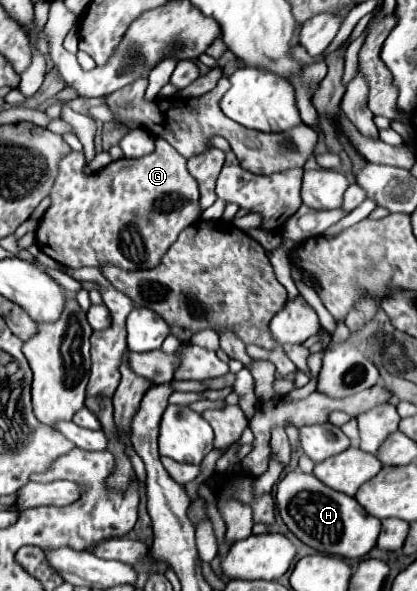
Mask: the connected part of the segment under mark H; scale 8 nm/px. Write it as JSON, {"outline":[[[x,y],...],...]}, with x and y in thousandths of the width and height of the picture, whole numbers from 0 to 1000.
{"outline":[[[717,794],[693,797],[664,821],[664,854],[669,868],[693,892],[693,898],[717,909],[731,922],[760,929],[765,936],[813,939],[827,946],[861,946],[880,939],[909,909],[914,882],[885,871],[851,841],[832,841],[803,827],[775,821],[755,804],[736,804]]]}

